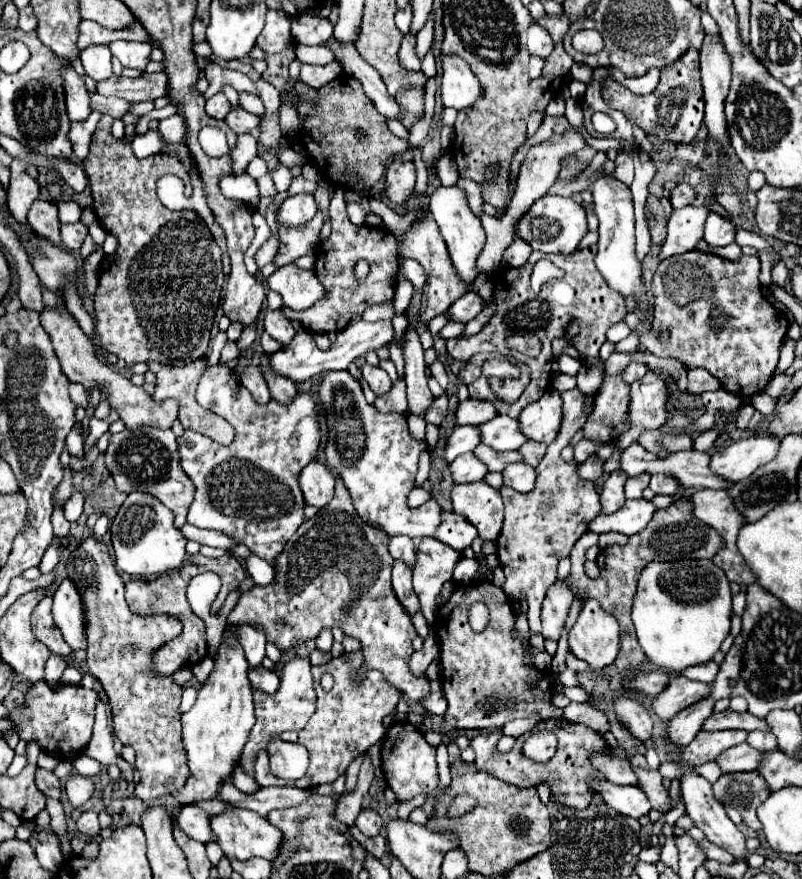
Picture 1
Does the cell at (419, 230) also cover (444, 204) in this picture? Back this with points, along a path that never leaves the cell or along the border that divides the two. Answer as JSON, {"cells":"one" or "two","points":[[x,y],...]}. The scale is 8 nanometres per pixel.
{"cells":"two","points":[[428,207],[428,211],[430,211],[439,225],[449,251],[449,256],[451,257],[451,262],[456,271]]}

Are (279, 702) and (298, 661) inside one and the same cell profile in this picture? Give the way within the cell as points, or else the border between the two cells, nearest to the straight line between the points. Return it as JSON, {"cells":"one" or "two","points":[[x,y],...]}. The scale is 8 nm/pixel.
{"cells":"one","points":[[292,683]]}

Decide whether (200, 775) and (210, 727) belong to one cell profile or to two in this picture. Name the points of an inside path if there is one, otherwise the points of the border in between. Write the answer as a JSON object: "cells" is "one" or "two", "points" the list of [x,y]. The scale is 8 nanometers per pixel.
{"cells":"one","points":[[204,752]]}

